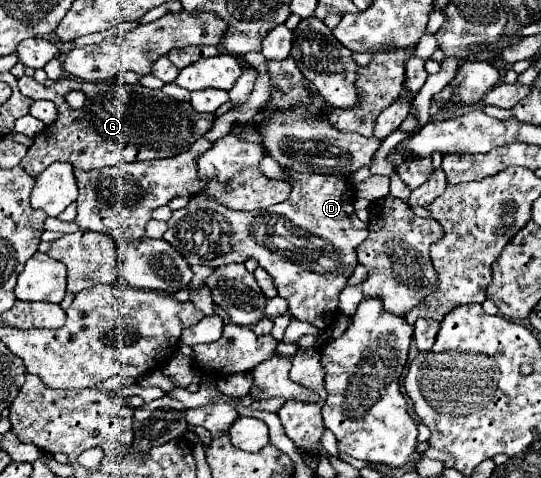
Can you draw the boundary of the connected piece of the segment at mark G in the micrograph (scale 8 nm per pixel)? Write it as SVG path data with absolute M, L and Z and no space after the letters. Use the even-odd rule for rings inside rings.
M23 75L19 79L19 91L31 99L49 99L57 107L57 119L35 137L27 155L19 163L31 177L37 177L55 161L67 161L75 169L89 171L131 161L173 157L187 151L215 121L213 113L197 113L191 103L175 101L163 91L147 89L139 83L89 83L75 77L63 77L45 87L33 77ZM71 89L79 89L87 95L85 105L79 111L71 111L63 99Z

